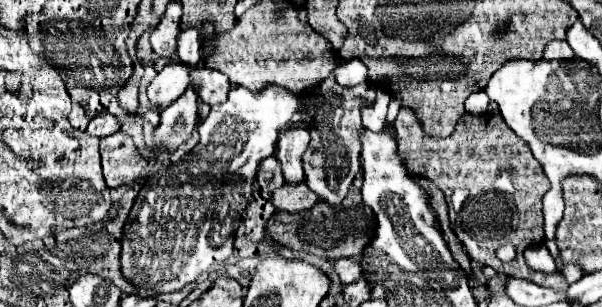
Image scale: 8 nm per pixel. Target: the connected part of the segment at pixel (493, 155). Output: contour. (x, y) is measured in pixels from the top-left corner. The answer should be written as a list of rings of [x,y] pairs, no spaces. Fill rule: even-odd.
[[[401,108],[395,120],[395,132],[399,154],[409,172],[429,178],[445,194],[451,228],[471,260],[553,290],[569,288],[561,272],[539,274],[527,268],[523,260],[525,248],[543,242],[541,198],[549,190],[549,180],[525,140],[513,134],[501,116],[463,114],[451,136],[427,138],[415,122],[413,112]],[[503,244],[513,244],[517,248],[517,258],[511,264],[495,256],[495,250]]]

